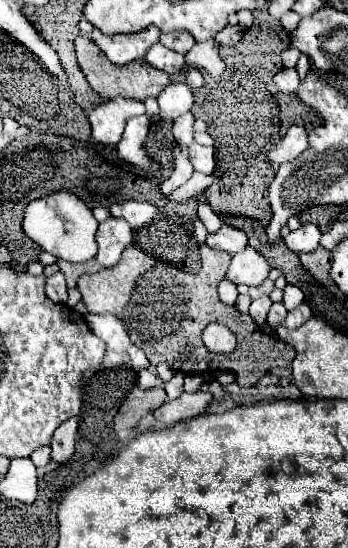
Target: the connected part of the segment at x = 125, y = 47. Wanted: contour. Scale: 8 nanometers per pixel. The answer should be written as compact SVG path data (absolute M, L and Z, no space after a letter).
M148 26L143 32L117 34L117 36L105 36L105 34L97 32L97 28L95 28L91 38L113 64L123 66L133 60L141 60L145 56L145 52L153 44L159 42L160 34L161 31L157 26Z

